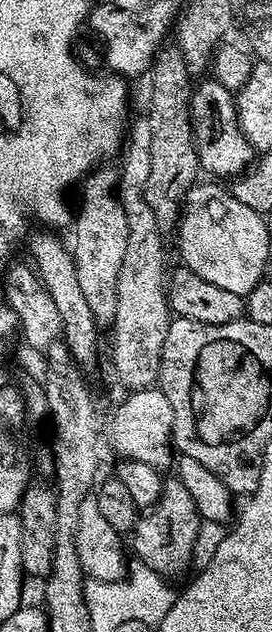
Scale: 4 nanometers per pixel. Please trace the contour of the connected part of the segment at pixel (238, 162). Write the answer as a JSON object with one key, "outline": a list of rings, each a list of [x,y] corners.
{"outline":[[[214,78],[199,83],[191,93],[191,128],[200,169],[213,178],[238,177],[254,161],[255,151],[238,124],[236,97]]]}

